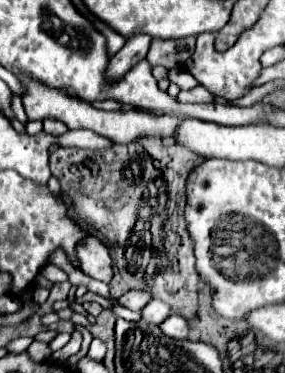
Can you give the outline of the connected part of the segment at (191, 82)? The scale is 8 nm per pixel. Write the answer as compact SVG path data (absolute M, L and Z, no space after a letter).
M175 67L169 70L169 81L177 84L181 90L189 90L197 86L199 83L188 71L180 67Z

